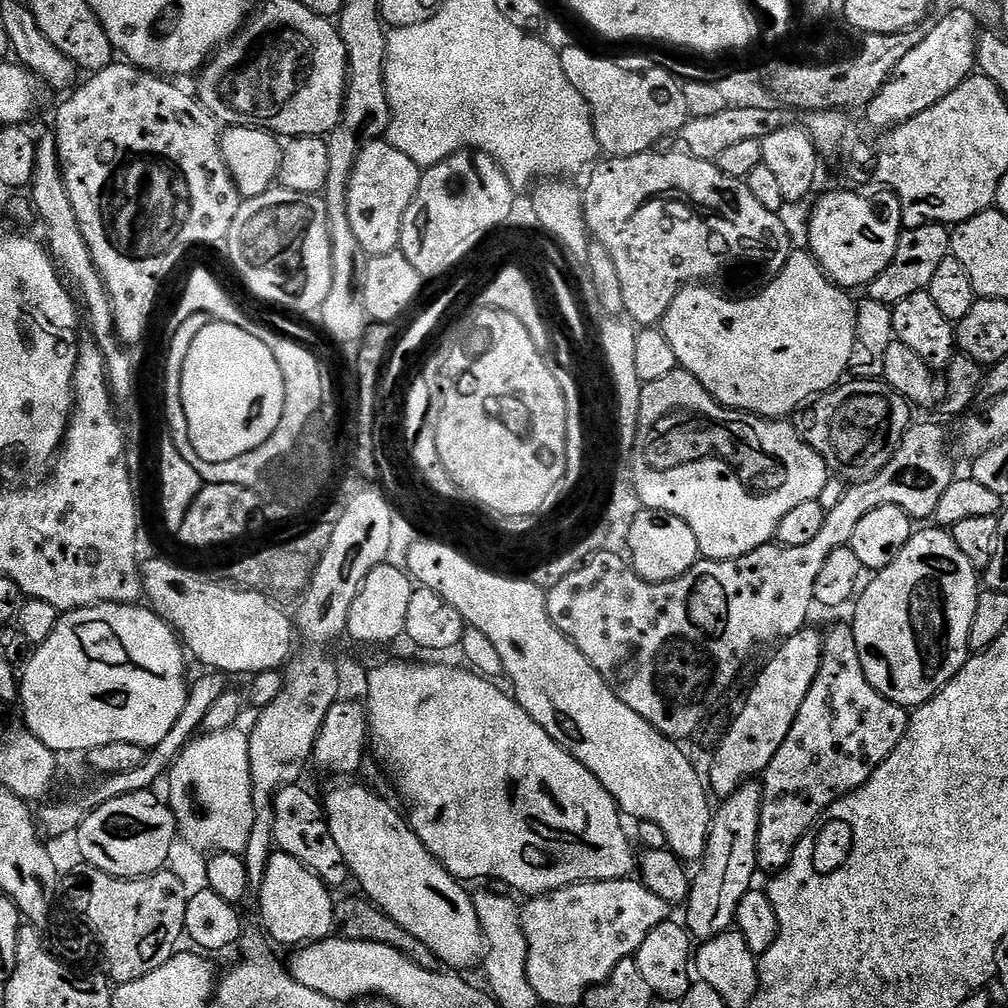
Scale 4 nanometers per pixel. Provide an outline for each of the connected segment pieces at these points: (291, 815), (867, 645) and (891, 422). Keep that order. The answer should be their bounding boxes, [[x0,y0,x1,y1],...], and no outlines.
[[274,783,350,890],[850,527,982,710],[794,378,914,482]]

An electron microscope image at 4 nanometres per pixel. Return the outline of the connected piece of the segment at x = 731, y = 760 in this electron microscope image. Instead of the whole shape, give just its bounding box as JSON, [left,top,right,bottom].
[706,626,823,797]

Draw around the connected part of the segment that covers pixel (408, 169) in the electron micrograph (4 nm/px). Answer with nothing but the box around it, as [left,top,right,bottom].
[348,139,420,257]

